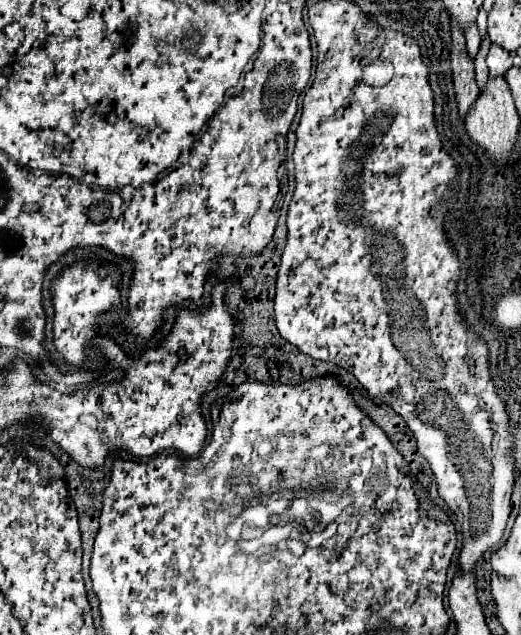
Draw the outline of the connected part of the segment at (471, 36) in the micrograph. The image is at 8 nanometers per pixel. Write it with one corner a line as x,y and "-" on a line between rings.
472,25
472,27
466,31
466,43
468,43
468,55
470,55
470,61
474,63
474,59
476,59
476,55
478,55
478,49
480,49
480,43
482,43
476,25

